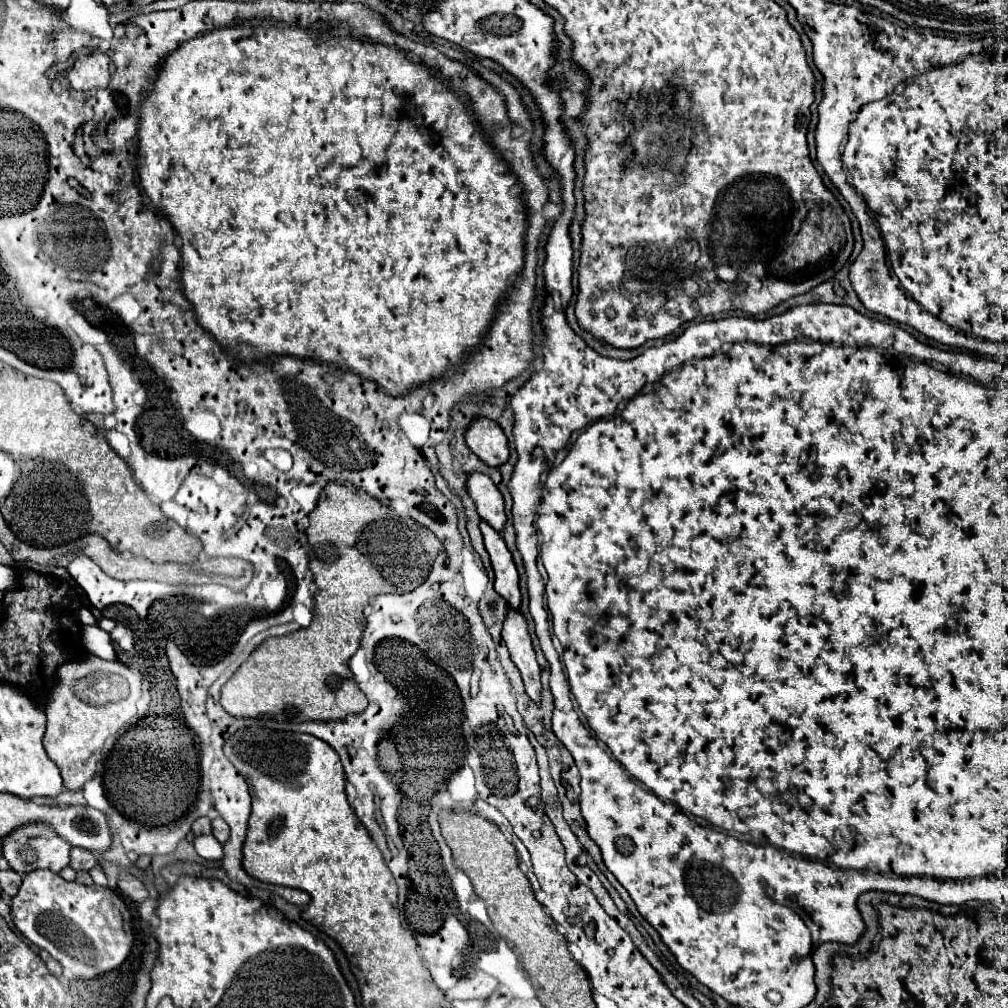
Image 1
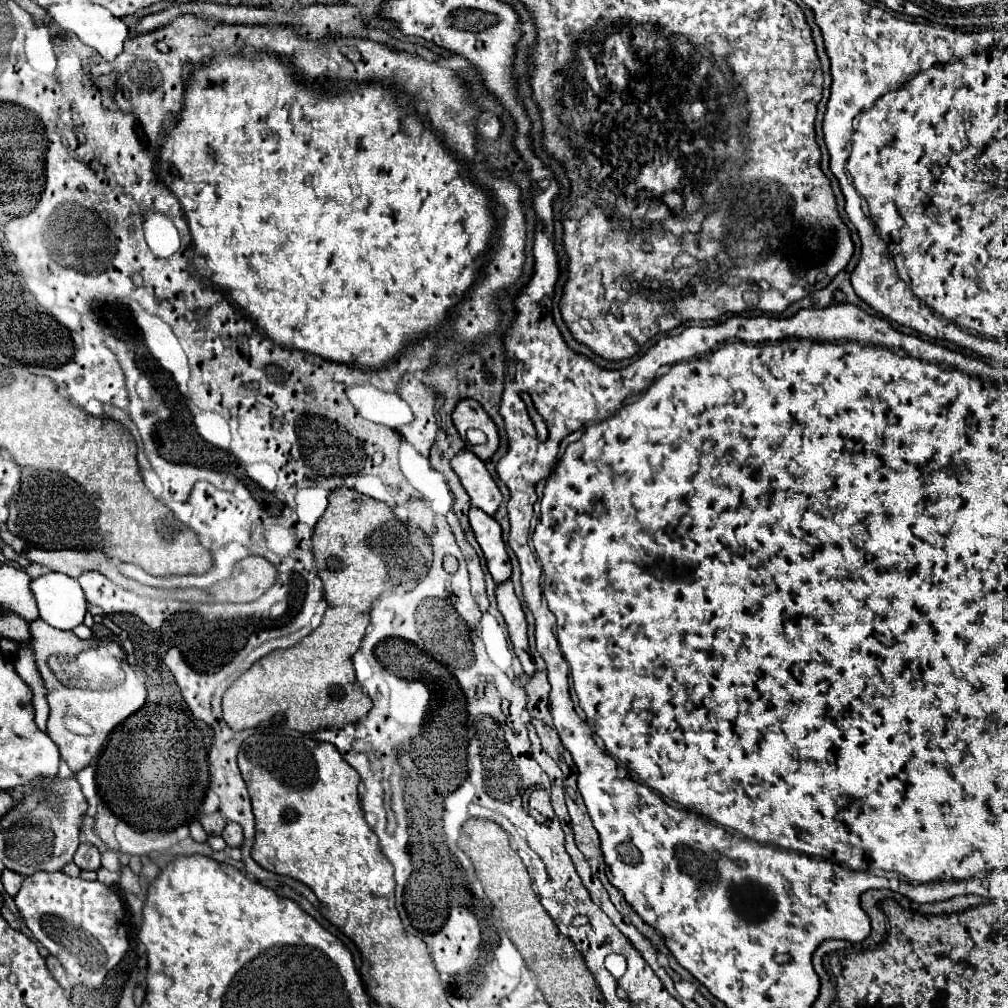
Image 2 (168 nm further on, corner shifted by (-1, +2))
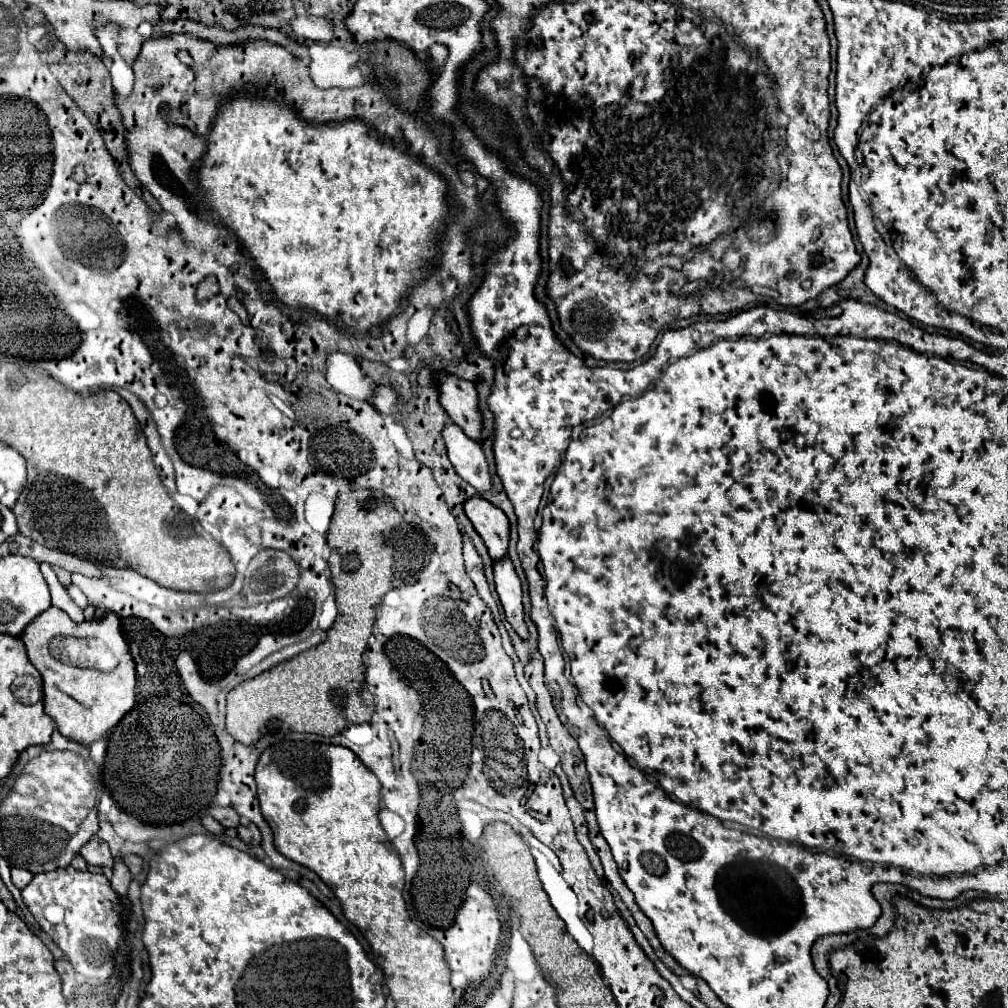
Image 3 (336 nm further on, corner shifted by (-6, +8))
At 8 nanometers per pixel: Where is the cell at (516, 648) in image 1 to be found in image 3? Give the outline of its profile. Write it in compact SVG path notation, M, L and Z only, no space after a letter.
M502 558L494 562L494 580L496 580L498 598L506 612L506 620L512 624L512 628L520 638L528 638L528 626L524 622L524 610L522 610L520 578L510 558Z

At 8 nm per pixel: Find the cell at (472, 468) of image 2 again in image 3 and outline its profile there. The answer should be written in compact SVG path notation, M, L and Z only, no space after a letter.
M448 424L442 436L448 448L448 458L454 464L458 476L474 486L478 492L490 490L492 476L480 442L468 438L456 424Z

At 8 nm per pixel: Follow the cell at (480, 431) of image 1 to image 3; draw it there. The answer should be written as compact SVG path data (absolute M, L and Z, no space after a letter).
M440 376L440 404L448 410L452 422L456 422L468 438L482 438L484 418L478 408L478 390L472 382L460 380L456 376Z

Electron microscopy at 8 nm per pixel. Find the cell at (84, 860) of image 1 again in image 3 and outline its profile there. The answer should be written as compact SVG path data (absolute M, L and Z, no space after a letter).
M92 838L88 844L84 844L82 850L80 850L80 856L88 864L96 864L96 866L108 866L108 868L112 868L112 864L114 864L114 858L110 854L108 844L98 840L98 838Z

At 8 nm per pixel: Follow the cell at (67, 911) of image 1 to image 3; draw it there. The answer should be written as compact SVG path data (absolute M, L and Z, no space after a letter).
M72 866L40 872L22 890L22 900L38 924L60 946L76 972L88 976L92 984L104 984L114 970L114 954L122 938L120 898L102 874L80 872Z

